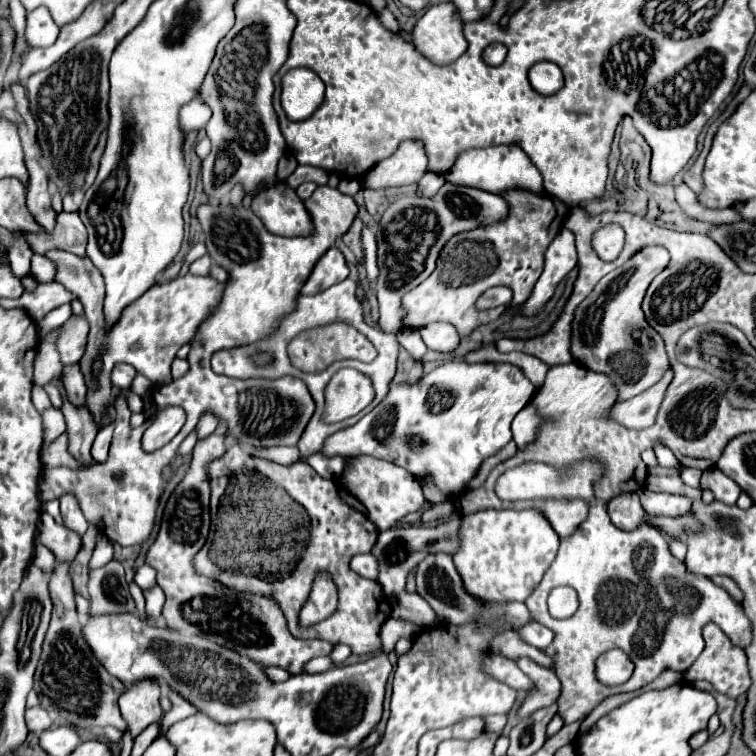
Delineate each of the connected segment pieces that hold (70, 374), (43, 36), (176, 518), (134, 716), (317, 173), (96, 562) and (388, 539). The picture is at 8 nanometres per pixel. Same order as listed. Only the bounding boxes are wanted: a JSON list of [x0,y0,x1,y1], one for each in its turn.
[[62,362,86,404],[24,6,58,48],[146,432,332,672],[120,682,162,738],[286,165,330,188],[90,536,112,568],[372,520,458,596]]

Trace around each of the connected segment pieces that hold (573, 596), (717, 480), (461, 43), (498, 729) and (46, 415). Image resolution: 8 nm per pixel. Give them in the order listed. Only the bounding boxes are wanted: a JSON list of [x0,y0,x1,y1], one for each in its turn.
[[548,588,579,618],[702,468,742,505],[410,2,468,66],[483,715,507,736],[42,406,66,444]]

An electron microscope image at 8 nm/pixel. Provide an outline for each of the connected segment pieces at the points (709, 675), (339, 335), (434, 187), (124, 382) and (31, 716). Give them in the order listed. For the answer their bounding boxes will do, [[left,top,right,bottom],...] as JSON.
[[684,624,750,698],[288,322,376,372],[416,172,446,196],[112,364,136,388],[26,706,52,734]]

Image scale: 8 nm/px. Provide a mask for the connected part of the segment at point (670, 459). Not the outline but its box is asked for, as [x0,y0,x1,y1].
[654,444,678,466]

